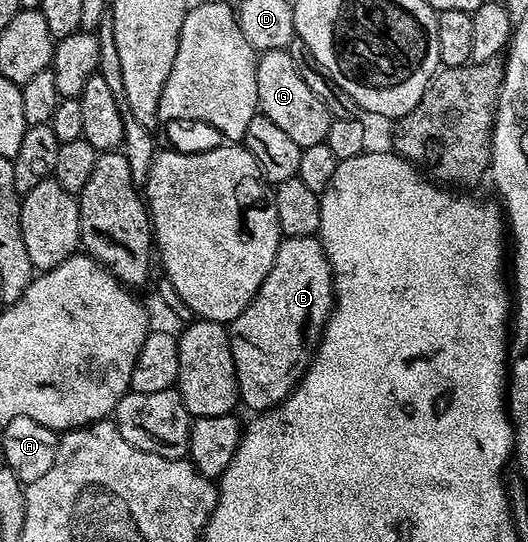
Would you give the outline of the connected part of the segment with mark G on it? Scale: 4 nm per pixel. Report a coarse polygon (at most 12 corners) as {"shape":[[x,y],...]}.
{"shape":[[290,49],[256,64],[258,113],[298,148],[327,141],[329,108]]}

